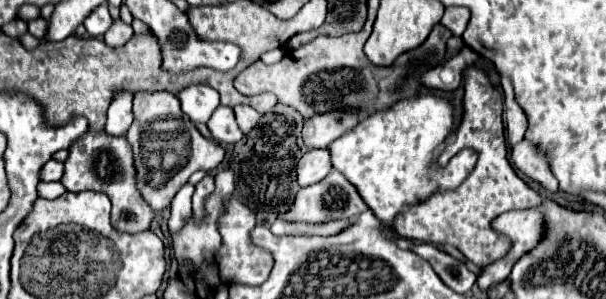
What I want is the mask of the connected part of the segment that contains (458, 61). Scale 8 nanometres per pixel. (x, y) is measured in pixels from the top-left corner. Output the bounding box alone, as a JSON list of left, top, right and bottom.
[421,46,479,92]

